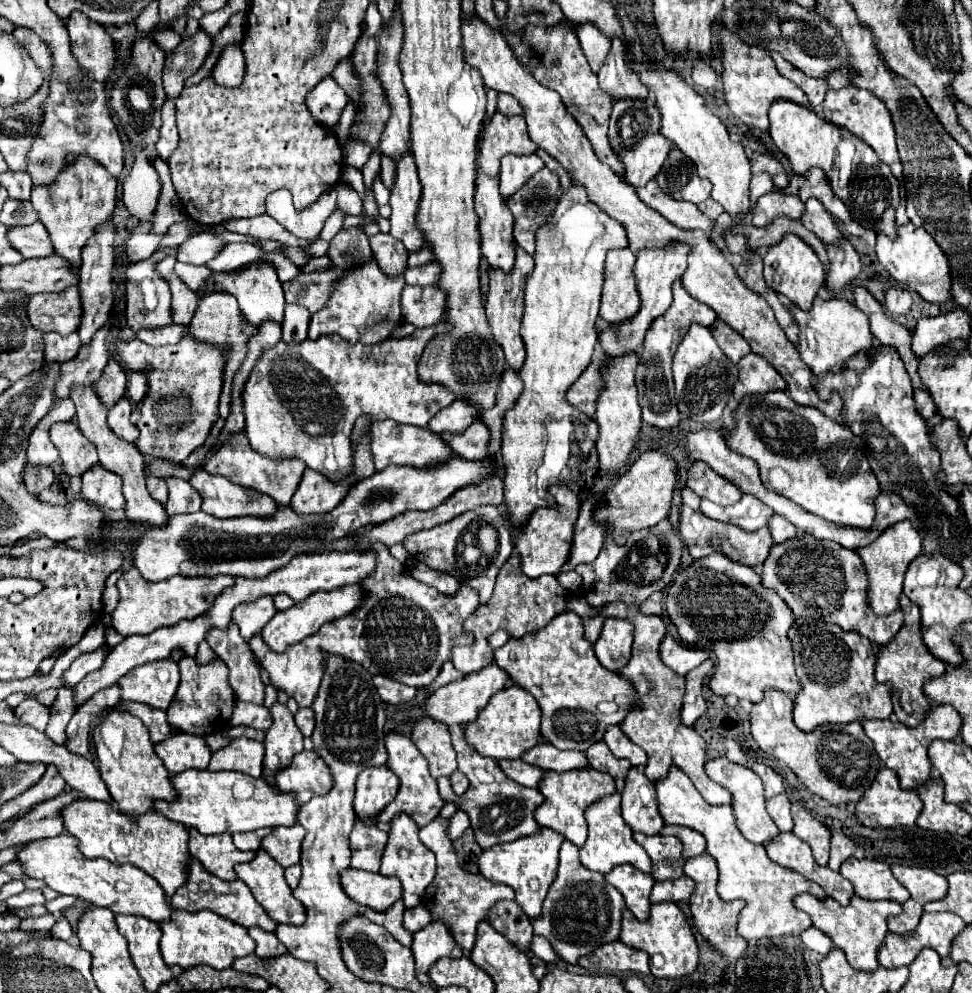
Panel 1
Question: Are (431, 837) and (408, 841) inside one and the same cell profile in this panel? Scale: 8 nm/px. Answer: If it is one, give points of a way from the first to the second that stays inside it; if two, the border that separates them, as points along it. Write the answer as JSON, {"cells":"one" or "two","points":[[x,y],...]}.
{"cells":"two","points":[[420,827],[418,835],[421,842],[436,856],[436,874],[430,887],[425,890],[422,903]]}

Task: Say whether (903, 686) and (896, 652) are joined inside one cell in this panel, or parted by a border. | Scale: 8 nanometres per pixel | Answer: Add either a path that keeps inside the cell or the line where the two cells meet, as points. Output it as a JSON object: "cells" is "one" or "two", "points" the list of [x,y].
{"cells":"one","points":[[896,669]]}

